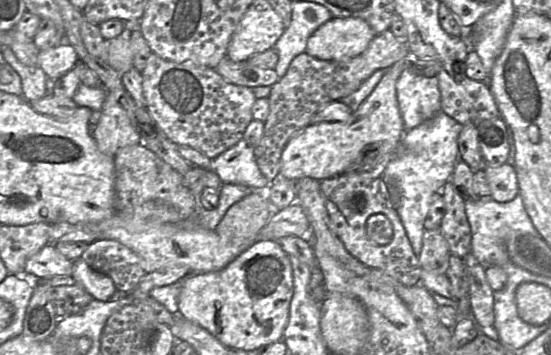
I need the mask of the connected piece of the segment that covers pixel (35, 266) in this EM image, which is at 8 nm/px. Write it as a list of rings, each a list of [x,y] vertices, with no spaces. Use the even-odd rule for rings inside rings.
[[[48,244],[28,258],[24,272],[38,278],[68,277],[72,276],[73,261]]]

